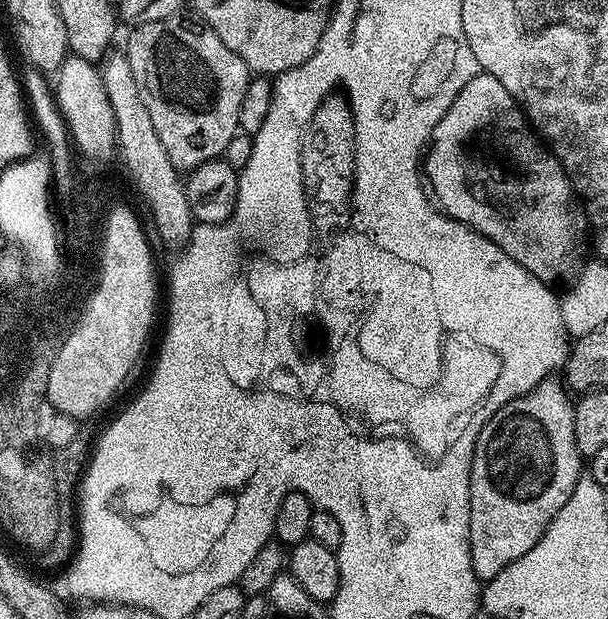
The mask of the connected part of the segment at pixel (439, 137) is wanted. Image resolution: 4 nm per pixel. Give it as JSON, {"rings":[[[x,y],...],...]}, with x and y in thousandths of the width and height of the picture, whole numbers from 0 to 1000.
{"rings":[[[786,120],[748,152],[748,165],[722,191],[697,247],[696,296],[702,320],[719,341],[814,391],[827,410],[847,417],[854,430],[880,443],[895,459],[910,462],[914,452],[934,454],[957,431],[962,394],[965,401],[965,357],[957,325],[942,309],[942,296],[923,263],[887,225],[821,126]]]}

